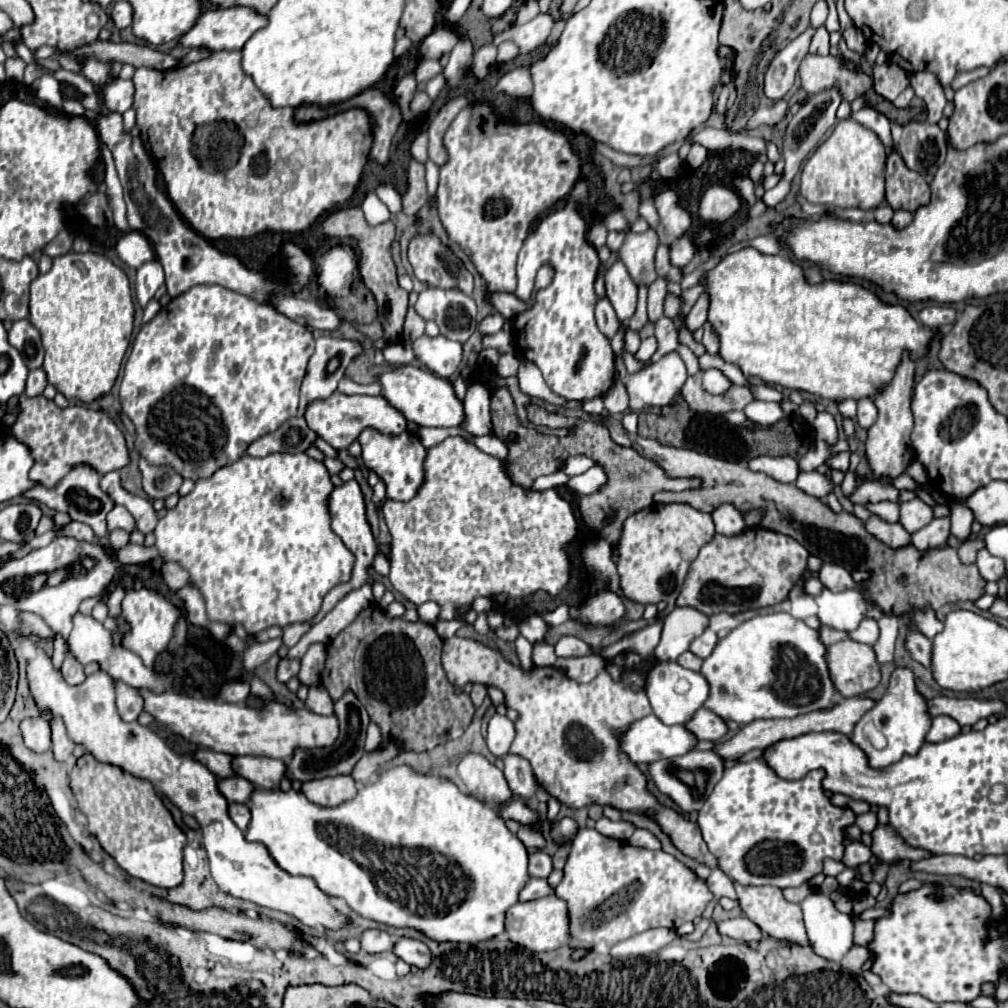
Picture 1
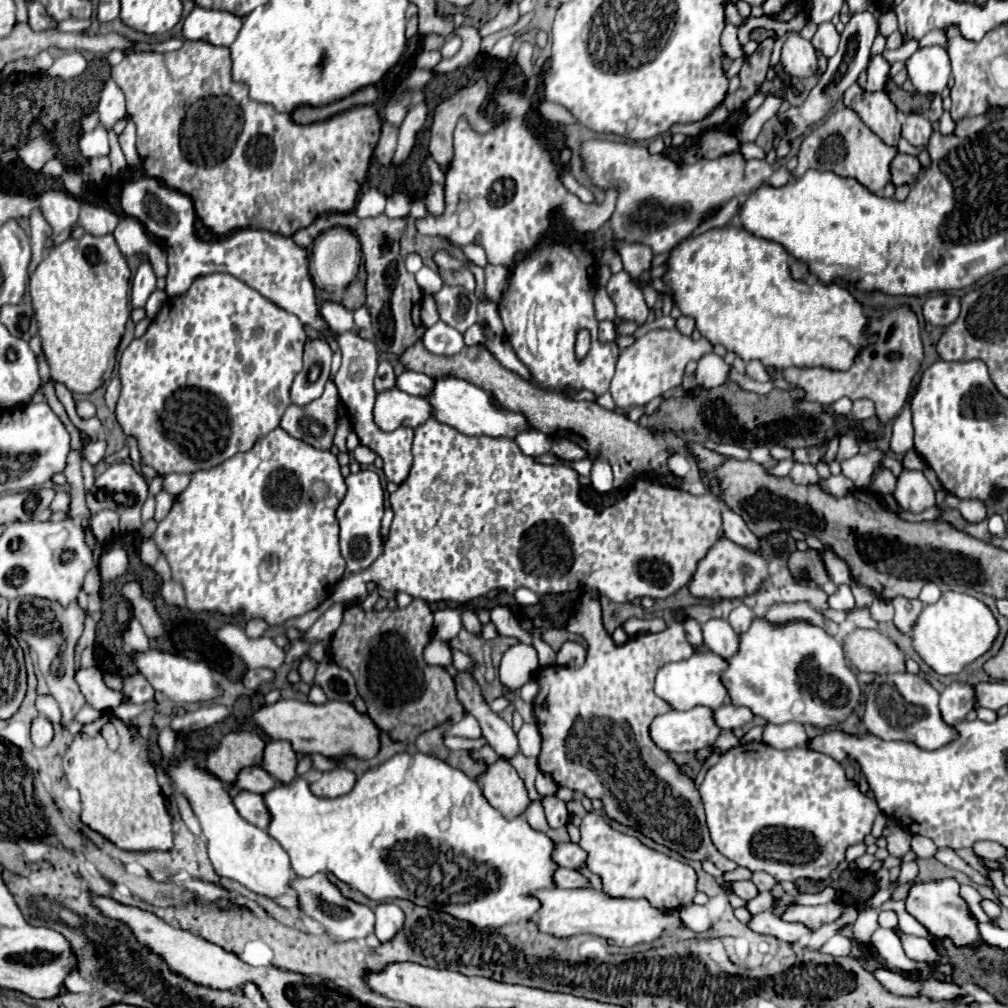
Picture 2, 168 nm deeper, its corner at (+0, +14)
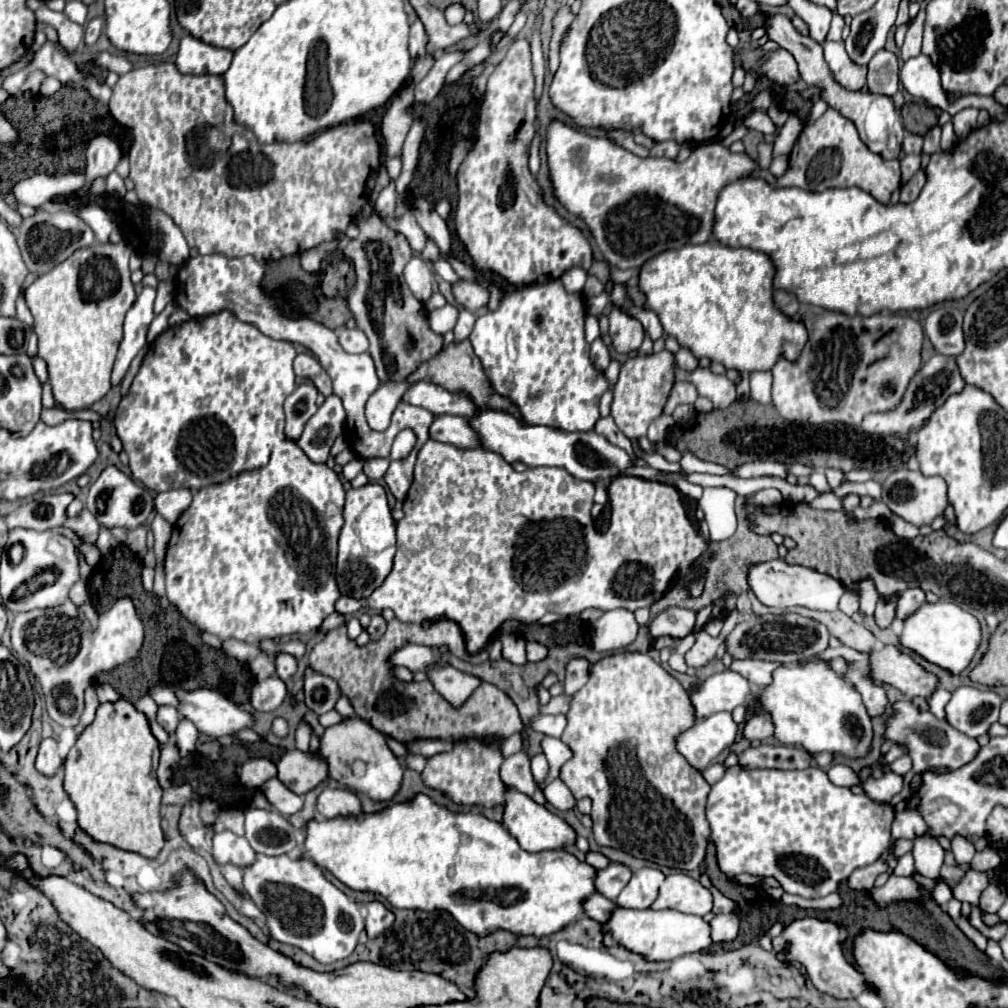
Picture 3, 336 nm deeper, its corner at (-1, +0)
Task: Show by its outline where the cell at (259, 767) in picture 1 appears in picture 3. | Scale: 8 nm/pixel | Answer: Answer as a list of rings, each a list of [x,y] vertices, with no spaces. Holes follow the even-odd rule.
[[[289,750],[277,764],[279,780],[293,790],[295,794],[307,794],[317,784],[325,782],[329,778],[329,766],[327,760],[317,752],[301,752],[301,750]]]

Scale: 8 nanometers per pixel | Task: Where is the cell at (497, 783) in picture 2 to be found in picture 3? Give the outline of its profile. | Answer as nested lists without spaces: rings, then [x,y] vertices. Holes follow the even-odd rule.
[[[513,788],[507,790],[507,804],[505,804],[505,816],[503,826],[517,838],[523,850],[527,852],[543,852],[543,850],[561,850],[571,844],[575,844],[577,834],[575,830],[557,814],[549,812],[545,806],[531,800],[527,794],[521,794]]]

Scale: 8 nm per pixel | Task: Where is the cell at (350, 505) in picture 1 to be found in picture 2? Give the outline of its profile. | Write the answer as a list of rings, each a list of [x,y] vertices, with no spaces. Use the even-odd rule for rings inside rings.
[[[360,470],[358,474],[346,476],[346,486],[348,492],[336,510],[336,518],[340,522],[340,550],[346,558],[344,576],[350,576],[366,570],[382,554],[382,542],[378,532],[384,514],[384,490],[380,486],[378,474],[372,470]]]

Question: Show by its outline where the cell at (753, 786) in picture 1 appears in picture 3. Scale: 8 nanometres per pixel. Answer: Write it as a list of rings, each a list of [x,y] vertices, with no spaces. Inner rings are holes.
[[[733,766],[733,768],[727,768],[725,776],[715,786],[711,786],[711,792],[709,792],[709,798],[707,798],[707,820],[711,824],[711,840],[715,842],[715,848],[717,848],[717,862],[719,862],[721,872],[725,872],[727,876],[739,876],[743,872],[757,874],[757,876],[773,876],[781,882],[785,892],[797,894],[797,896],[803,896],[803,898],[827,896],[831,892],[835,892],[839,888],[839,882],[847,880],[853,870],[869,866],[875,860],[879,860],[881,854],[887,850],[887,846],[891,842],[891,822],[893,822],[893,818],[895,818],[895,810],[893,810],[891,804],[875,804],[865,794],[857,796],[849,788],[833,786],[827,778],[827,772],[823,772],[821,768],[807,768],[807,770],[739,770],[739,766]]]

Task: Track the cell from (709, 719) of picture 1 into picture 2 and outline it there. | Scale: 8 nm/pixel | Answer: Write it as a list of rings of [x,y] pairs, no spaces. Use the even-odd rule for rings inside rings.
[[[734,704],[720,706],[720,708],[714,710],[714,722],[722,730],[740,728],[750,720],[752,720],[752,712],[748,708],[740,708],[740,706],[734,706]]]

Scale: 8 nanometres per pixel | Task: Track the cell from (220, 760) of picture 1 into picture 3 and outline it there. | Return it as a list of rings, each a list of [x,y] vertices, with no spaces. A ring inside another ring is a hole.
[[[253,758],[241,766],[239,780],[247,788],[259,788],[269,778],[277,776],[277,766],[267,758]]]

